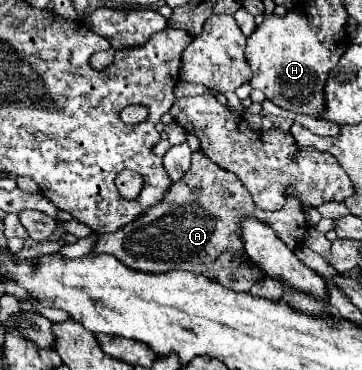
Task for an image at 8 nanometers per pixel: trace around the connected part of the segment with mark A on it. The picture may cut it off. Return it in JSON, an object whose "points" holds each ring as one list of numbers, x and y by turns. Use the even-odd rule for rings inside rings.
{"points":[[193,152,191,168,187,174,169,186,163,200,147,208,137,220,119,228,113,234,99,234,95,252,113,254,129,268,141,272,169,272,169,270,189,270,205,274,225,288,237,292,249,290,265,273,256,265,247,264,249,257,243,248,241,238,241,220,257,218,281,236,289,250,297,250,303,244,303,238,309,230,301,200,297,196,287,196,287,202,277,212,261,210,253,204,253,198,247,188,223,168,217,168,203,152]]}

